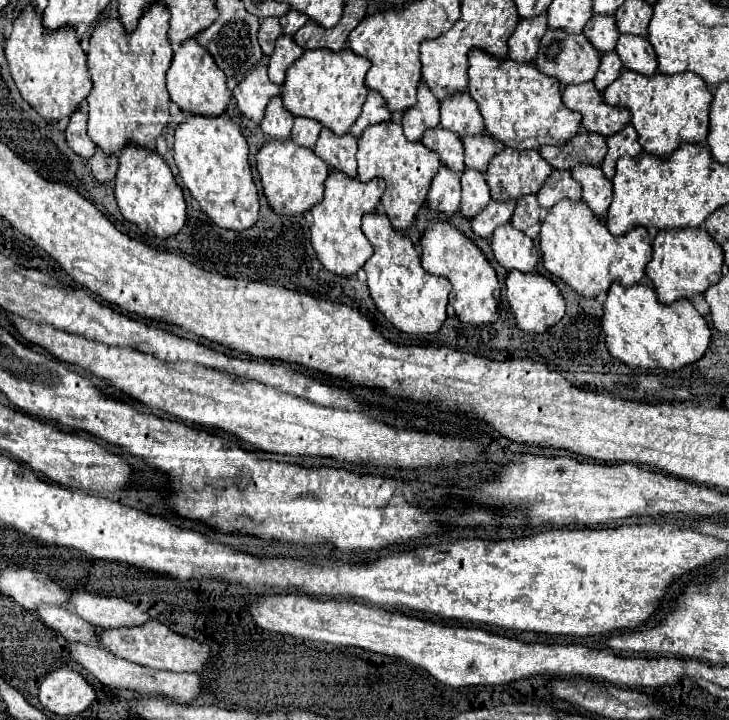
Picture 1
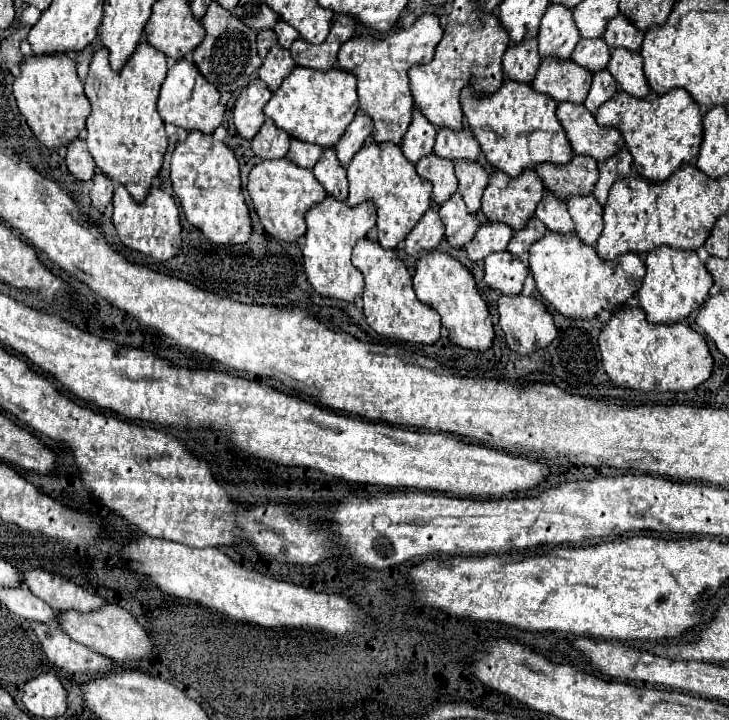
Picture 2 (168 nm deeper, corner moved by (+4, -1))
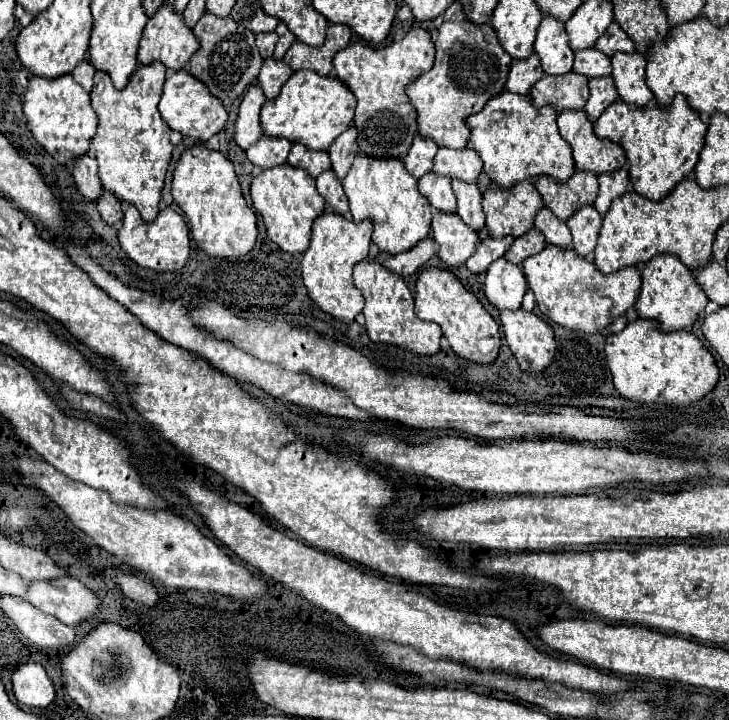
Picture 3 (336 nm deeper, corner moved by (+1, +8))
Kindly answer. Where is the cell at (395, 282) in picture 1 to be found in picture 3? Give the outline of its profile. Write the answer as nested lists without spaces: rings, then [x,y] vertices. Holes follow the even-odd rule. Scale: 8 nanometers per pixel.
[[[359,262],[353,270],[353,284],[361,290],[361,296],[365,300],[363,318],[365,328],[375,344],[391,344],[397,348],[403,348],[407,352],[419,354],[419,356],[433,356],[439,352],[441,342],[441,328],[435,322],[421,322],[413,310],[413,294],[403,282],[403,278],[397,278],[395,274],[389,274],[379,262]]]

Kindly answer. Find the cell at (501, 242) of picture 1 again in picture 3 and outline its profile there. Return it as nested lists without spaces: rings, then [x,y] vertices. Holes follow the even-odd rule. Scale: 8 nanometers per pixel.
[[[499,258],[497,262],[493,262],[493,266],[489,266],[483,290],[487,300],[497,310],[517,310],[527,292],[527,282],[517,264]]]

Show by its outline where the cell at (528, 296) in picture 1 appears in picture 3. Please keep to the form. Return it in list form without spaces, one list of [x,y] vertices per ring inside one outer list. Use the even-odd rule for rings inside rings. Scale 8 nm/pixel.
[[[501,312],[501,326],[519,368],[527,374],[539,374],[549,368],[555,356],[555,338],[551,326],[533,312]]]

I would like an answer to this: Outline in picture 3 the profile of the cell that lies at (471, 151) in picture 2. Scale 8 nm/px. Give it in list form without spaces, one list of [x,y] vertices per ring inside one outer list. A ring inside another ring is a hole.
[[[439,148],[433,172],[439,176],[447,176],[451,180],[475,182],[481,174],[481,158],[477,158],[477,152],[473,148],[465,148],[459,152]]]

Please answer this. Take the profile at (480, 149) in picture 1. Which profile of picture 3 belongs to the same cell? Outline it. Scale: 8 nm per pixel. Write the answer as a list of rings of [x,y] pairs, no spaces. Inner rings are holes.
[[[451,182],[453,192],[457,196],[457,216],[475,232],[485,226],[485,214],[481,210],[481,192],[477,184],[465,186],[465,182]]]

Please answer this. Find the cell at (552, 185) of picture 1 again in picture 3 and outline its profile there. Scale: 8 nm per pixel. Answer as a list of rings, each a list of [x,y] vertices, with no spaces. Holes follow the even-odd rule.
[[[541,208],[541,212],[535,218],[535,228],[545,236],[545,244],[557,246],[561,250],[567,250],[571,246],[571,234],[565,222],[557,222],[549,210]]]

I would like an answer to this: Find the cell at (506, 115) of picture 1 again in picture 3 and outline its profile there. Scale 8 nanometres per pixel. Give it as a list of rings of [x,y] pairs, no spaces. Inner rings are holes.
[[[503,92],[497,98],[491,98],[481,112],[471,114],[467,118],[467,126],[471,128],[469,142],[471,142],[471,148],[475,152],[479,152],[479,156],[483,160],[483,172],[489,176],[489,180],[503,190],[509,190],[517,182],[531,180],[531,178],[537,178],[537,176],[549,176],[559,184],[567,182],[575,174],[573,156],[571,156],[569,146],[565,146],[563,138],[559,136],[555,118],[557,118],[557,112],[551,106],[543,106],[541,110],[537,110],[529,102],[529,96],[511,94],[511,92]]]

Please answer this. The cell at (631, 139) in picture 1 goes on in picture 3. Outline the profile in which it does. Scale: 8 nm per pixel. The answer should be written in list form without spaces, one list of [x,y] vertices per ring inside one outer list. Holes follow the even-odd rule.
[[[625,168],[617,170],[617,174],[601,174],[599,196],[595,200],[597,212],[603,216],[609,210],[611,202],[627,192],[627,186],[629,186],[629,174],[627,174]]]

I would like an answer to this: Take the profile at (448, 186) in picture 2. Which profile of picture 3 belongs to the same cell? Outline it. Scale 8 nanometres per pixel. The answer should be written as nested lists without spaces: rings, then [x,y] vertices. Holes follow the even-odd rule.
[[[429,172],[429,174],[425,174],[425,178],[421,178],[419,190],[429,200],[429,204],[433,208],[437,208],[439,212],[445,212],[445,214],[457,212],[451,182],[445,182],[445,178],[437,178],[437,174]]]

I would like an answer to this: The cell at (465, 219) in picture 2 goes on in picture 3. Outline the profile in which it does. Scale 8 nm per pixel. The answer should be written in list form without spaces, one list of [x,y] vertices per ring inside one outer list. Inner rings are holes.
[[[433,214],[431,234],[437,248],[437,256],[447,268],[459,268],[475,252],[477,234],[469,230],[457,214]]]

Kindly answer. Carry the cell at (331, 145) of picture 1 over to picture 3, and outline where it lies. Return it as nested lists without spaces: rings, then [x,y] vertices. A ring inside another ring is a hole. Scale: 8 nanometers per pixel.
[[[325,170],[325,174],[321,174],[321,178],[317,178],[317,192],[325,198],[325,204],[329,210],[333,210],[335,214],[347,216],[349,202],[343,194],[341,180],[333,174],[333,170]]]

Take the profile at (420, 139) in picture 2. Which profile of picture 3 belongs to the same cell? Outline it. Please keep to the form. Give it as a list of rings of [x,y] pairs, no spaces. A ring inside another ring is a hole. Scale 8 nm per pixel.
[[[417,134],[417,138],[413,140],[413,146],[409,150],[409,154],[405,156],[403,164],[405,164],[405,170],[415,178],[419,180],[423,174],[427,174],[431,168],[433,168],[433,156],[437,154],[437,148],[433,146],[433,142],[429,142],[427,138],[421,138]]]

